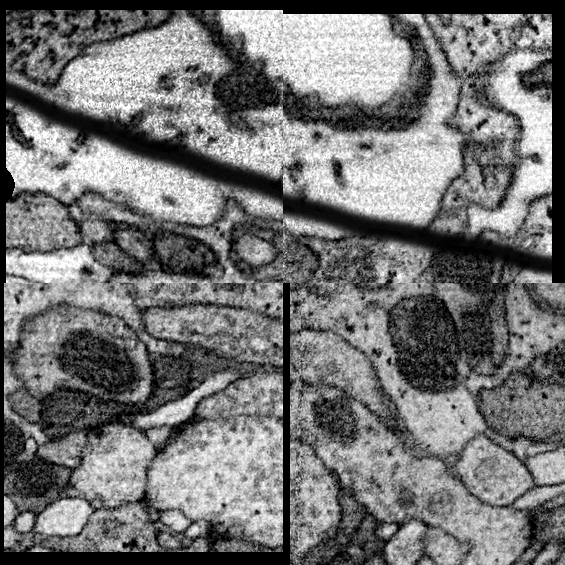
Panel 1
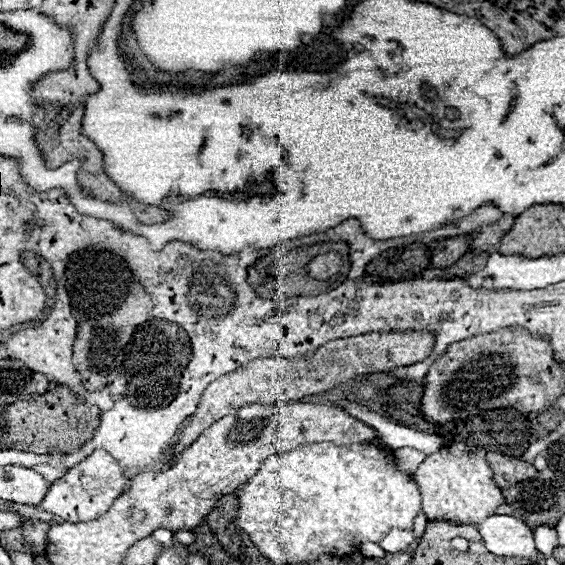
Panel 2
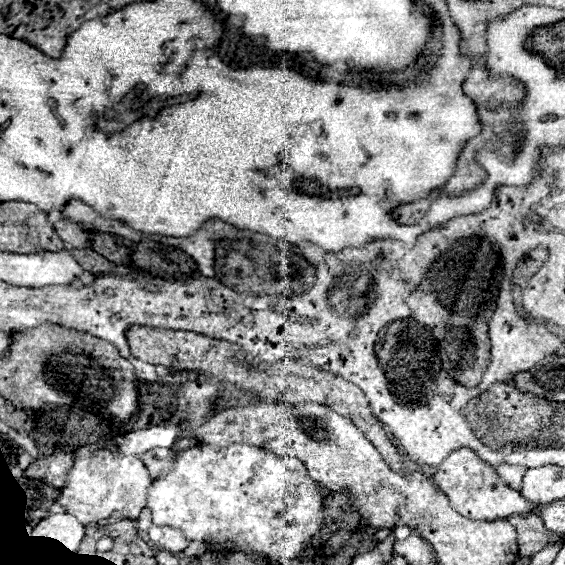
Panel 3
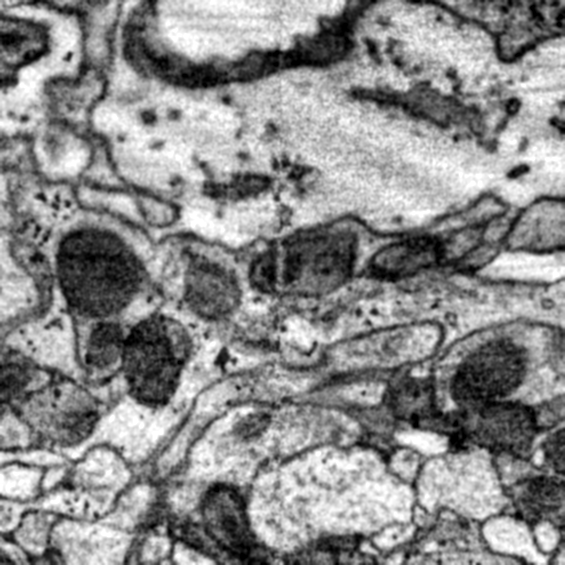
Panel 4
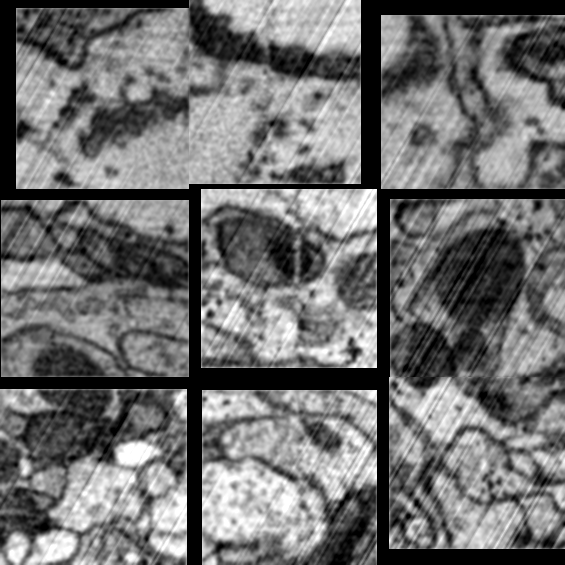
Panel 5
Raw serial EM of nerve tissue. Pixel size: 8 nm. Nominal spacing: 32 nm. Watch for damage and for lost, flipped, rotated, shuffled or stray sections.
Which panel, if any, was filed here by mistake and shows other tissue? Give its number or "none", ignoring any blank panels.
none

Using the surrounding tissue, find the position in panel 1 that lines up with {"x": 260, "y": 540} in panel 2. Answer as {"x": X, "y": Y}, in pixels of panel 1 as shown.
{"x": 314, "y": 534}

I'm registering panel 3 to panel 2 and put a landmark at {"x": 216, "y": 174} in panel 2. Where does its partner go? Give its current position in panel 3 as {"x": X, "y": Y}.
{"x": 348, "y": 174}

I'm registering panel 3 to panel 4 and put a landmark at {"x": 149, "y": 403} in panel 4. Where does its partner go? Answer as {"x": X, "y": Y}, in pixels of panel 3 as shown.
{"x": 415, "y": 403}

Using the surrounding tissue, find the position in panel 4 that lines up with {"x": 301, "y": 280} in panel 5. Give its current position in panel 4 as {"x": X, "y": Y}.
{"x": 275, "y": 289}

